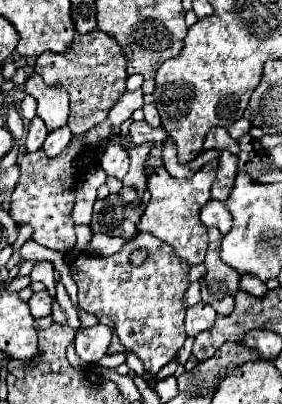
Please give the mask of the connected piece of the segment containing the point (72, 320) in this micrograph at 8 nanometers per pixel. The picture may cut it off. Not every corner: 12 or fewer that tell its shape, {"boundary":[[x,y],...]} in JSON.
{"boundary":[[64,302],[63,308],[67,324],[71,328],[81,327],[81,321],[71,302]]}

